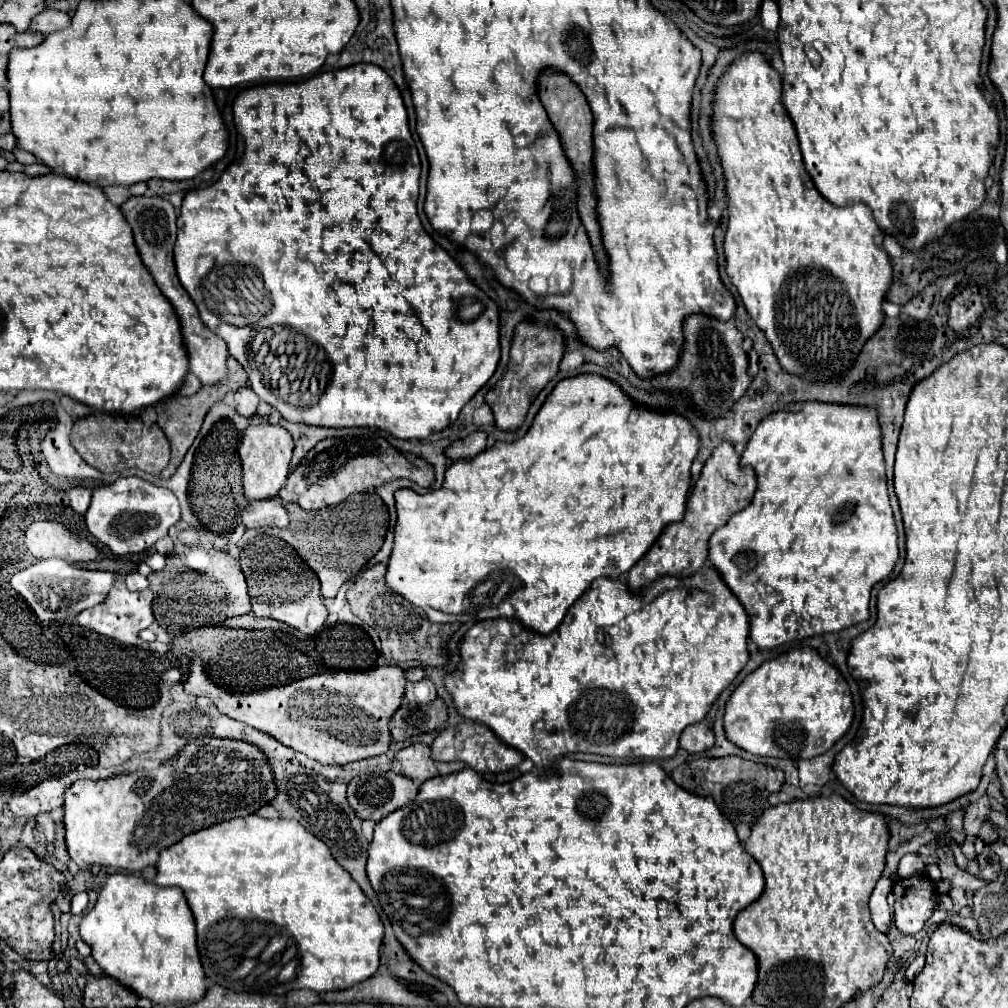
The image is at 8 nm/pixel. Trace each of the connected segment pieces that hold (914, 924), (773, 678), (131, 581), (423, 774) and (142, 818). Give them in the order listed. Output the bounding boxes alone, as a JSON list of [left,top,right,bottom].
[[892,874,938,934],[724,648,854,760],[126,572,148,592],[394,744,464,784],[64,738,274,872]]

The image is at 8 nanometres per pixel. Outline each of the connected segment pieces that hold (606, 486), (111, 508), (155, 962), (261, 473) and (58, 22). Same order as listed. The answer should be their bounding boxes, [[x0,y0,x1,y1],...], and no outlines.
[[386,374,698,634],[84,476,180,554],[80,874,206,1006],[238,424,294,500],[30,8,70,34]]

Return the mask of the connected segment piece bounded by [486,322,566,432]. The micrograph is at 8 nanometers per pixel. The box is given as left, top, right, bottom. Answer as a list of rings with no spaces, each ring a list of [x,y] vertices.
[[[522,322],[516,326],[508,368],[498,380],[498,384],[490,392],[486,392],[486,404],[492,408],[496,428],[514,432],[524,422],[534,398],[556,376],[564,350],[564,338],[556,328],[540,326],[534,322]]]

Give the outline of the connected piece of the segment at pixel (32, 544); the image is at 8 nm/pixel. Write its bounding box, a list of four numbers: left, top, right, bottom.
[24,521,98,562]

